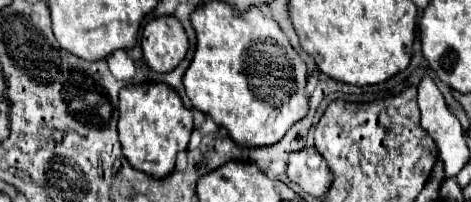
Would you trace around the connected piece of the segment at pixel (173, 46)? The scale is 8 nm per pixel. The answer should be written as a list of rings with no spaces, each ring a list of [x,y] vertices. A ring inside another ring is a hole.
[[[174,16],[154,18],[142,32],[144,58],[156,72],[174,70],[186,58],[188,46],[186,30]]]

